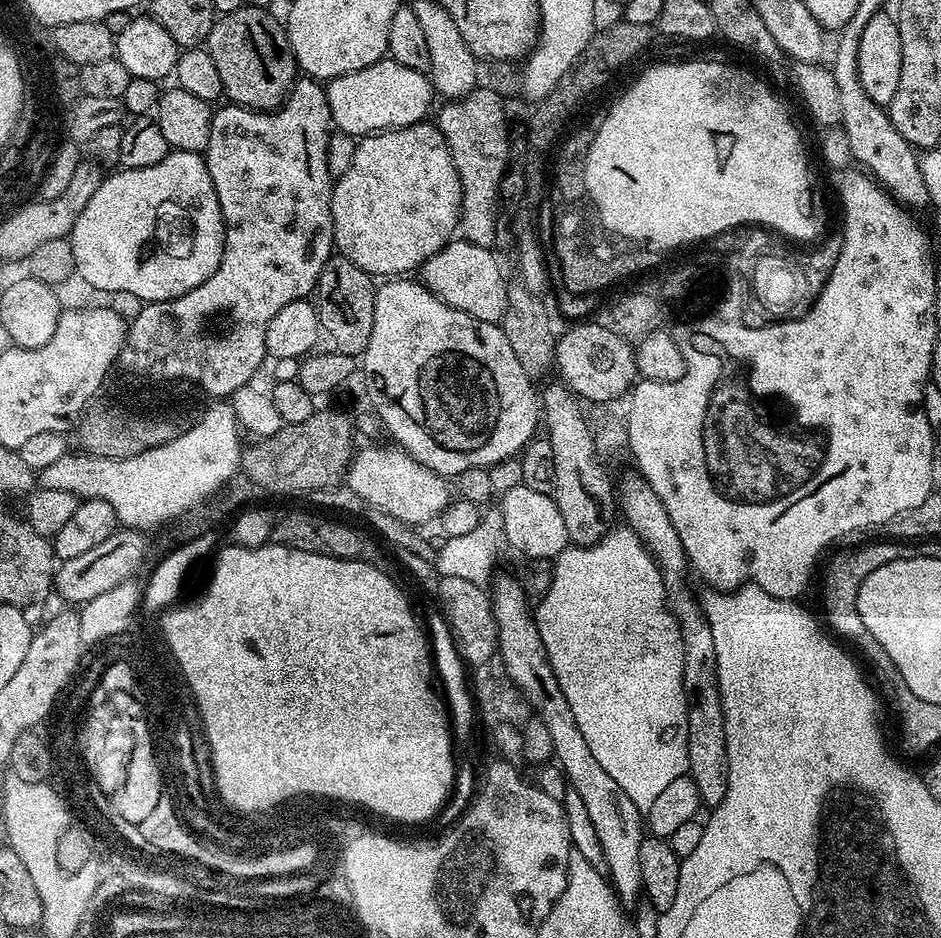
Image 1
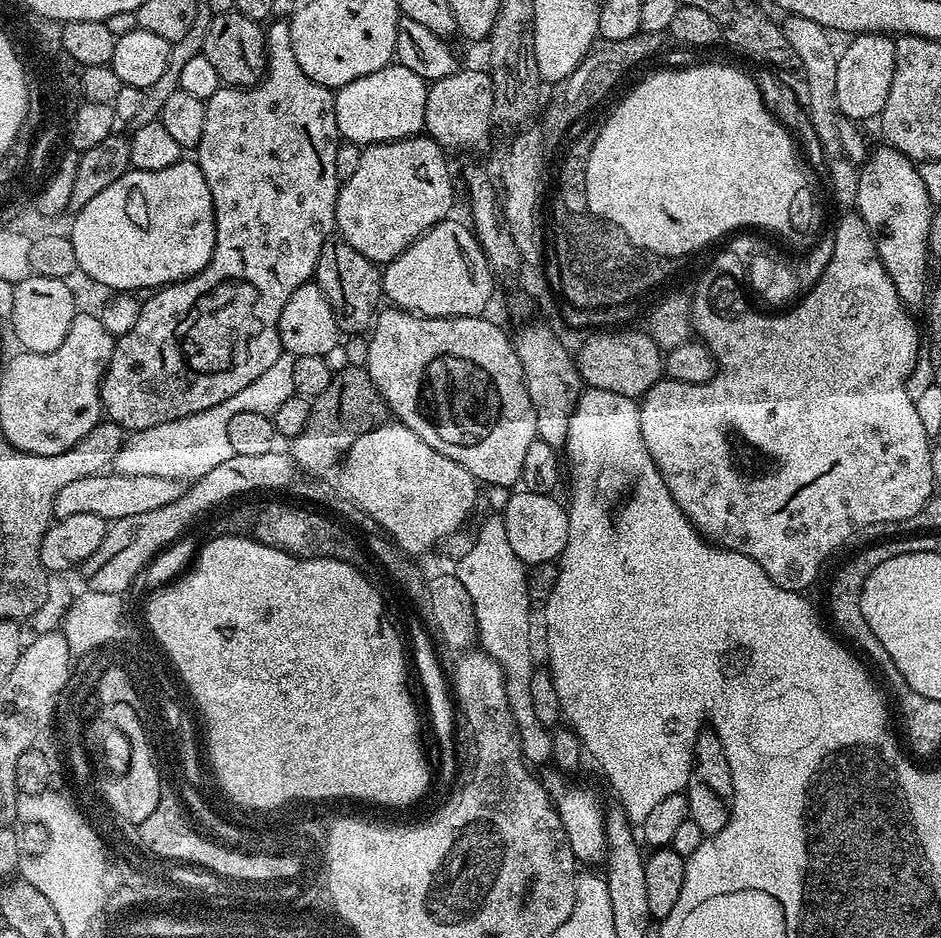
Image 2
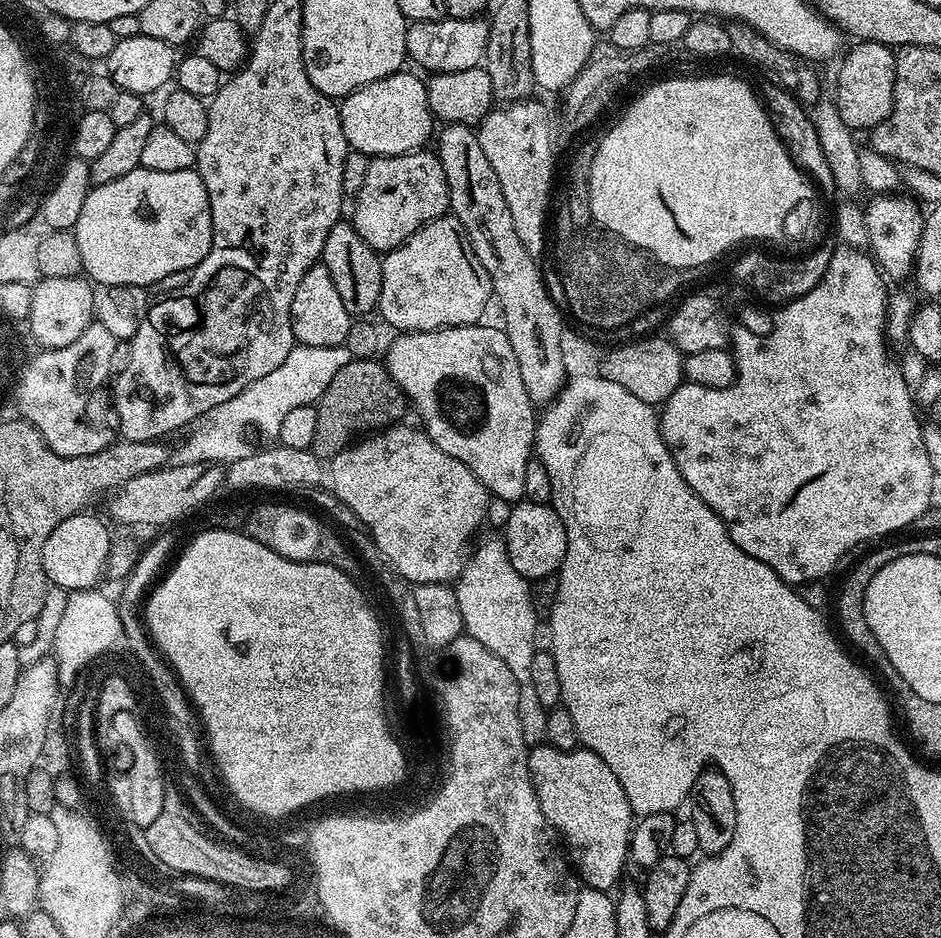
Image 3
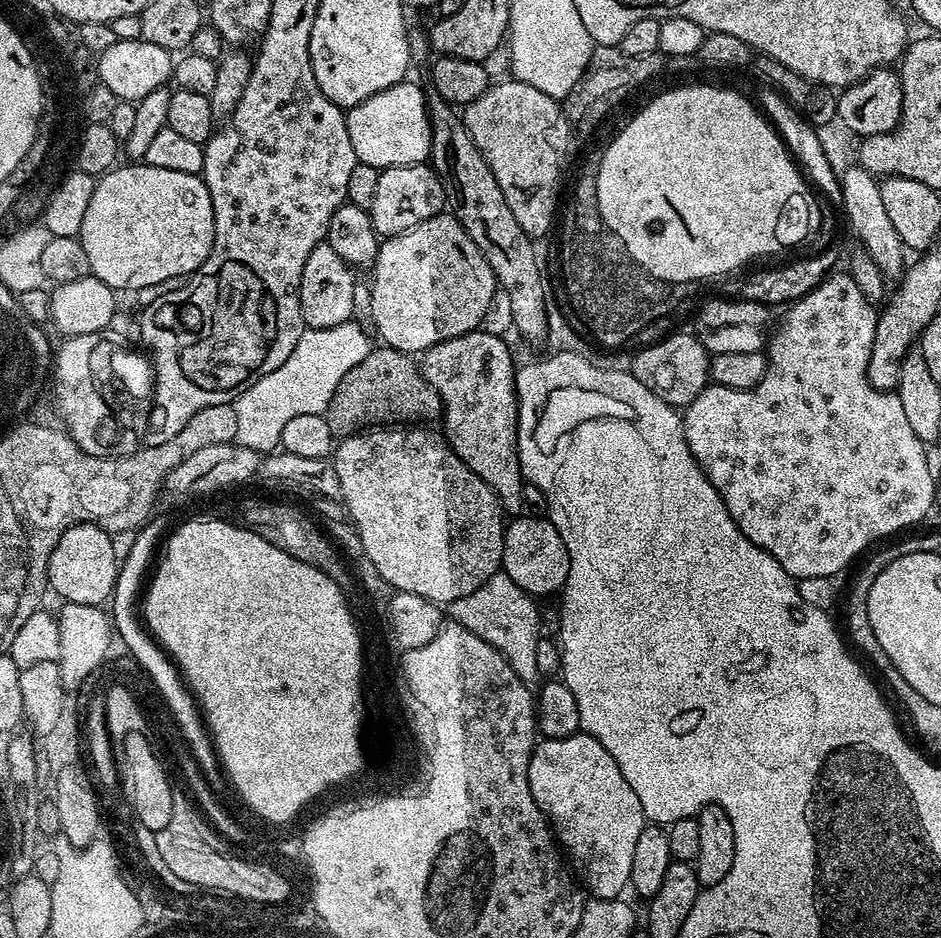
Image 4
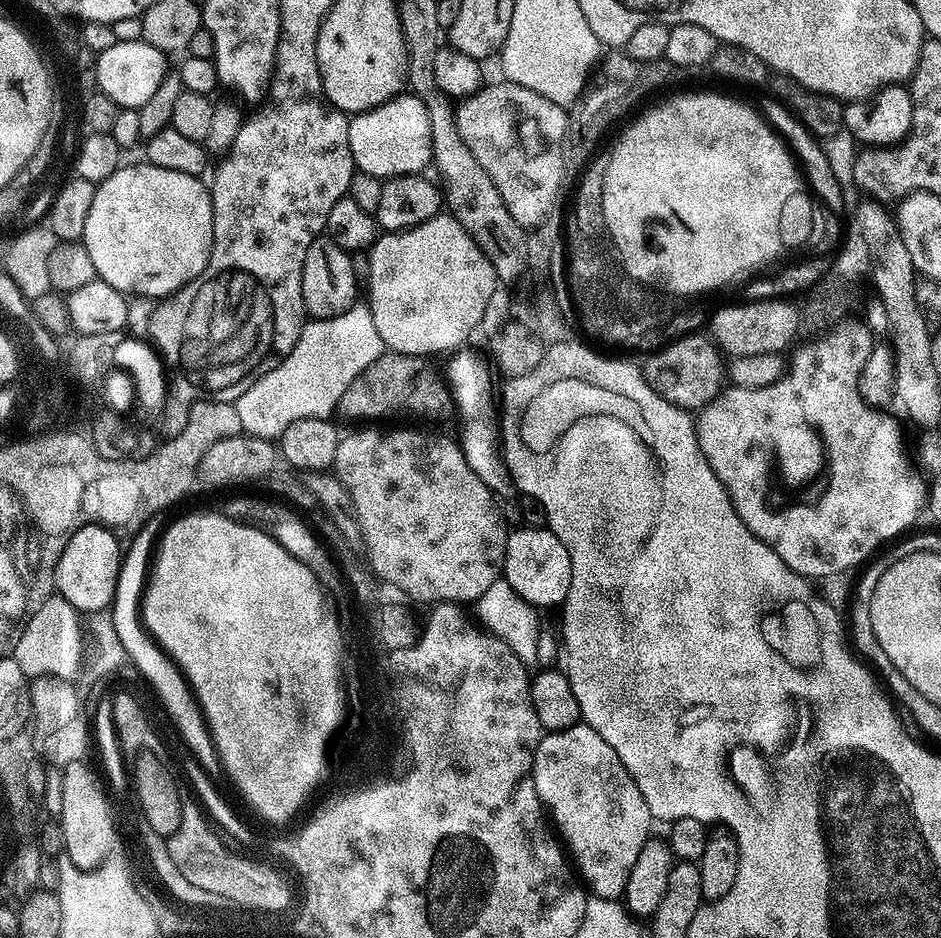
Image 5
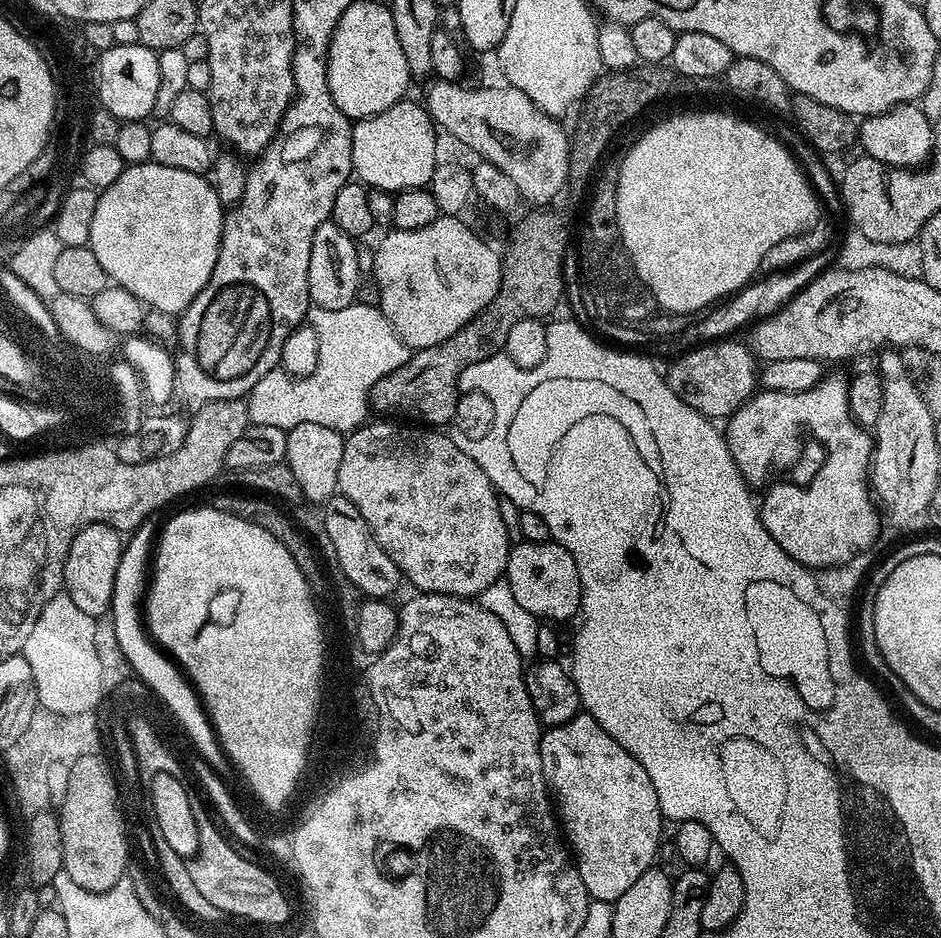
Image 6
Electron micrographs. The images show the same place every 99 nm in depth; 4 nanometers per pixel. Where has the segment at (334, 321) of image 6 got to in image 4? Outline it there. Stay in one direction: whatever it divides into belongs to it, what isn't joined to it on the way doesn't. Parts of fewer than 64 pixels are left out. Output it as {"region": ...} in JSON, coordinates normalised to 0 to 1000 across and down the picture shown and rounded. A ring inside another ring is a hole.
{"region":[[[378,343],[350,350],[324,349],[321,360],[317,360],[317,369],[312,369],[312,377],[308,377],[295,394],[287,394],[275,409],[250,426],[253,441],[250,472],[277,484],[290,481],[296,474],[300,457],[308,446],[317,446],[317,441],[342,441],[348,437],[359,407],[363,407],[363,403],[368,403],[385,382],[389,382],[391,374],[391,358]]]}

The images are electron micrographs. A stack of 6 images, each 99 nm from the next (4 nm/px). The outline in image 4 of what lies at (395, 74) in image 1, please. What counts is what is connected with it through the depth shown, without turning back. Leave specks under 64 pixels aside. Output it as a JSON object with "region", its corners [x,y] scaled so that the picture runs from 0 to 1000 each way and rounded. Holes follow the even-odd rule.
{"region":[[[430,87],[420,90],[369,116],[368,127],[372,156],[376,156],[379,172],[402,180],[450,175],[459,165],[459,144],[455,133],[455,108],[452,95]]]}

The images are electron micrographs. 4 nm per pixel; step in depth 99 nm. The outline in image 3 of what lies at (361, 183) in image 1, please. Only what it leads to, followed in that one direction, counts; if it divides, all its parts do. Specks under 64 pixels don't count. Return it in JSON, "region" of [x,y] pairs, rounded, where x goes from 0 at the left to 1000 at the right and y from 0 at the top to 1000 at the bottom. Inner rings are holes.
{"region":[[[443,160],[426,166],[401,166],[393,170],[393,182],[385,203],[377,209],[378,223],[372,229],[376,245],[397,268],[411,271],[431,257],[450,239],[477,225],[476,199],[470,173],[462,161]]]}

